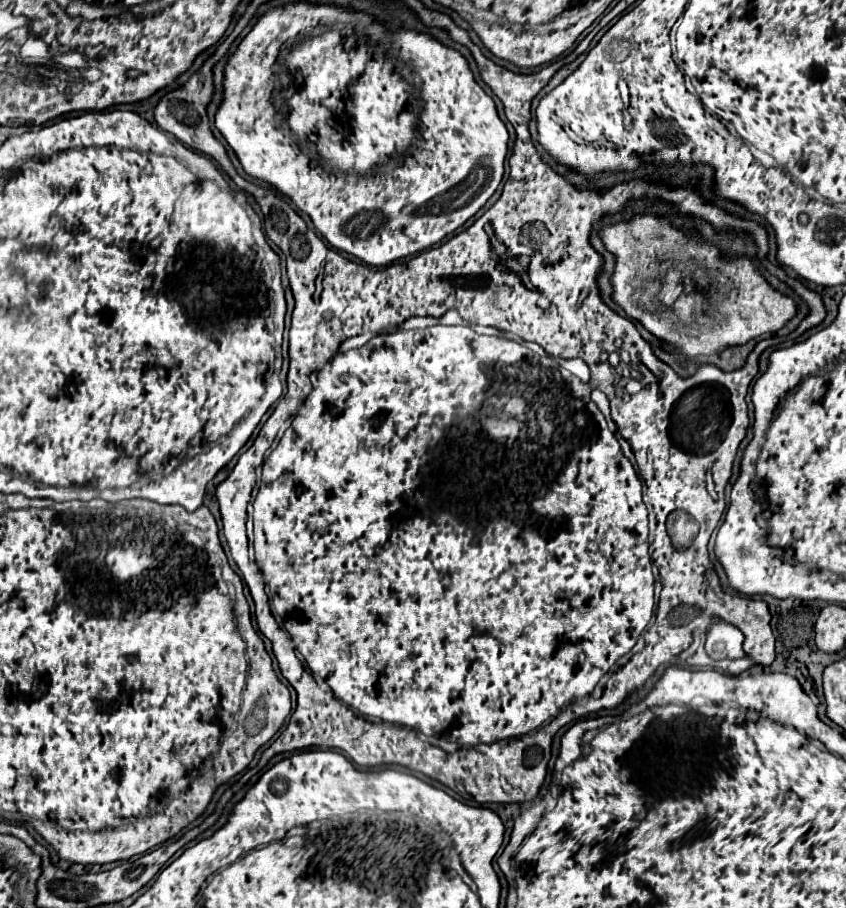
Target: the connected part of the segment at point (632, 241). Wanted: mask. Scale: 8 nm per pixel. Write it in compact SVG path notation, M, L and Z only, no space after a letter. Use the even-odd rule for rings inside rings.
M637 215L637 217L633 217L633 219L627 221L627 223L615 223L615 225L605 227L603 233L601 233L601 237L603 237L607 249L609 249L616 258L615 271L611 277L611 282L614 286L612 299L625 309L625 313L629 319L631 319L631 317L633 317L633 319L631 319L633 321L641 319L641 323L643 323L653 335L661 337L667 347L679 347L685 357L711 355L711 353L717 353L717 351L721 351L721 349L725 349L725 347L729 347L729 345L741 345L741 343L747 343L749 339L759 337L759 335L763 335L763 333L779 331L779 329L795 315L795 303L793 303L793 299L791 299L791 297L785 297L785 295L781 295L781 293L777 293L777 291L753 269L753 265L749 263L747 257L737 257L737 259L721 261L721 259L717 257L717 249L699 243L699 239L697 239L697 243L695 243L693 237L689 237L687 233L683 233L683 231L671 227L665 219L663 219L663 221L657 221L657 219L653 219L653 217L639 217L639 215Z

